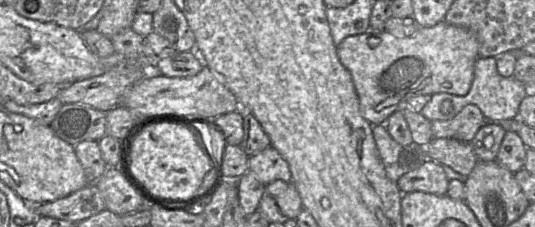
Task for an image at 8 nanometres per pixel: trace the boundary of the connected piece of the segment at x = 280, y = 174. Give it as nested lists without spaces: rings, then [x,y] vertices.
[[[272,146],[249,157],[248,171],[252,172],[265,186],[277,180],[291,181],[288,163]]]

